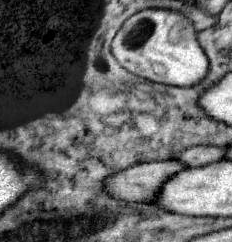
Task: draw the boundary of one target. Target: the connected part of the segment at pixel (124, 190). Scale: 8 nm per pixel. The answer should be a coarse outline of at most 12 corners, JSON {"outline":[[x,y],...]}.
{"outline":[[178,160],[142,162],[104,180],[124,202],[152,202]]}

